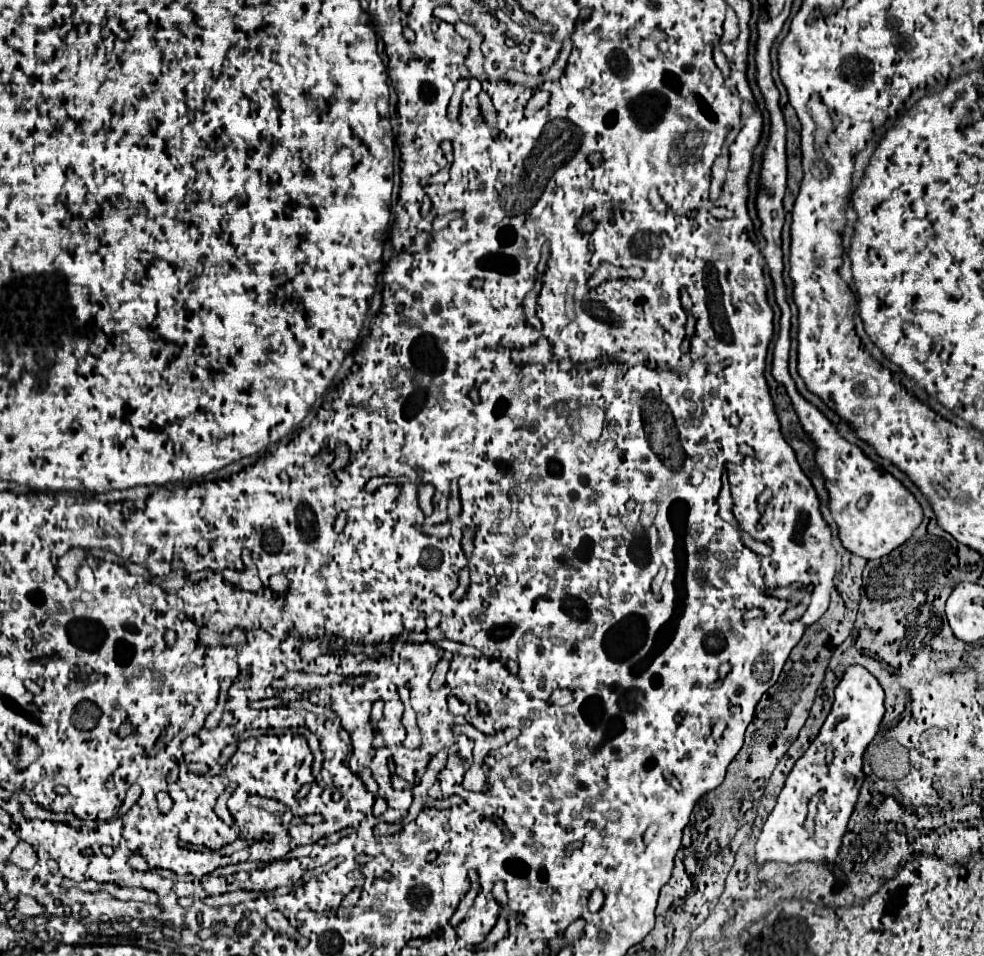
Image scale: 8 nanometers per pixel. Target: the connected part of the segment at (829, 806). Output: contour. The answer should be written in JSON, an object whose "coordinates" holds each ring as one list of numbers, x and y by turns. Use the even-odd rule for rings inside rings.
{"coordinates":[[853,665,845,671,843,679,835,687,835,701,827,721,823,723,819,735,803,757,795,763,787,775,785,787,777,797,777,805,767,817,761,835,755,843,755,863,765,865,769,861,795,865,801,861,813,861,829,865,833,869,835,883,843,887,847,883,847,873,837,865,843,835,847,833,849,817,855,809,865,773,863,757,869,743,879,733,879,725,885,715,885,691,879,681,861,665],[821,793,817,815,813,819,813,833,807,833,803,821,807,817,809,799]]}

